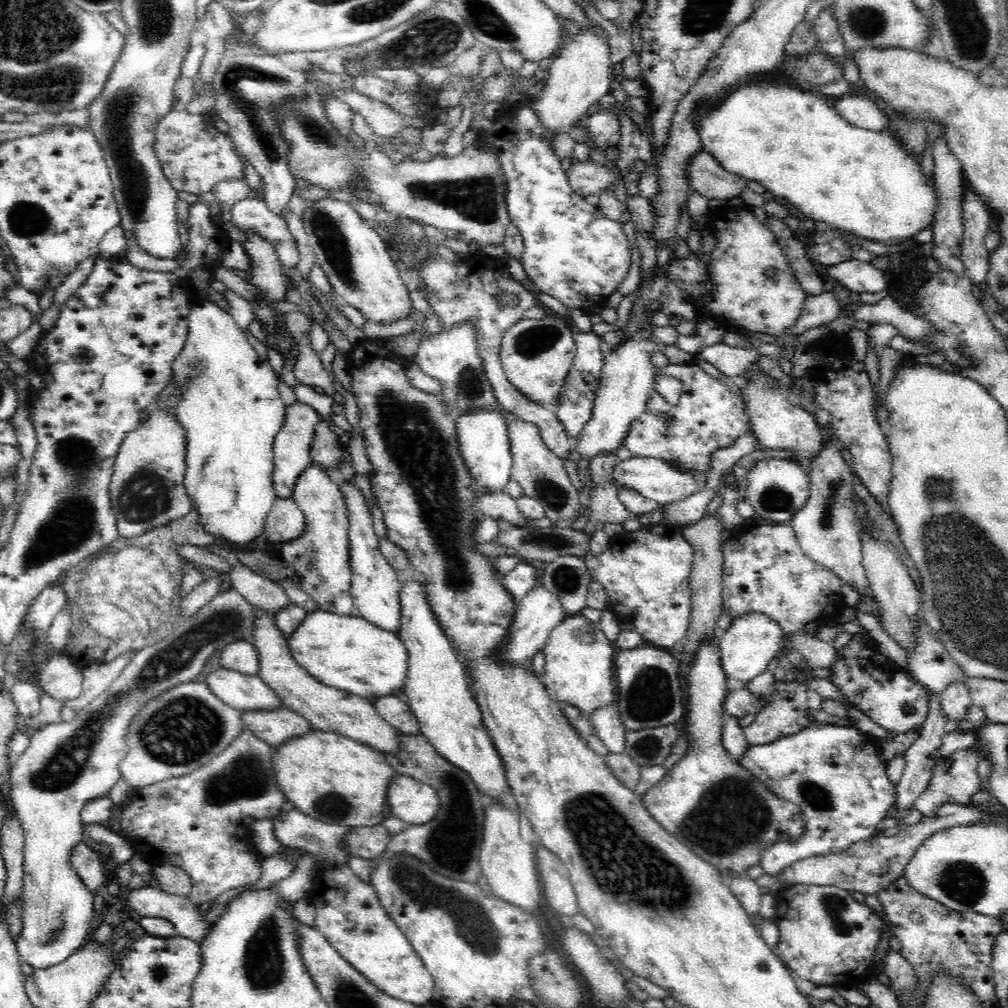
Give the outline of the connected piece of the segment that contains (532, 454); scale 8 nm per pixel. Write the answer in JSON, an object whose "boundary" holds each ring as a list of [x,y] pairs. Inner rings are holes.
{"boundary":[[[516,420],[508,422],[508,434],[513,456],[511,479],[523,488],[526,496],[537,500],[551,521],[574,520],[580,514],[580,493],[572,485],[562,459],[544,444],[538,427],[531,422]]]}

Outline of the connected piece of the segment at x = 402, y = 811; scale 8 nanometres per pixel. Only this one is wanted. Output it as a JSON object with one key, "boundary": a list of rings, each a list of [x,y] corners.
{"boundary":[[[396,774],[390,780],[386,794],[390,815],[413,826],[430,822],[441,807],[438,793],[434,788],[412,776]]]}

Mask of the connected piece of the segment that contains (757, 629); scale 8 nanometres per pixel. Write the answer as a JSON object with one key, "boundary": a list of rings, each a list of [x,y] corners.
{"boundary":[[[760,612],[746,613],[734,618],[730,628],[719,638],[722,667],[727,677],[742,681],[747,685],[756,676],[768,671],[768,663],[780,656],[785,635],[778,622]]]}

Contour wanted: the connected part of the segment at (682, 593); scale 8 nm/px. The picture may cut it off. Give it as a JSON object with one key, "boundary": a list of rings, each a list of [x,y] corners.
{"boundary":[[[669,525],[642,526],[634,532],[624,532],[613,538],[610,546],[599,555],[583,558],[591,580],[599,582],[607,592],[609,609],[618,619],[634,625],[646,644],[667,649],[682,640],[691,614],[691,588],[689,576],[694,558],[693,548],[681,533],[680,528]]]}

